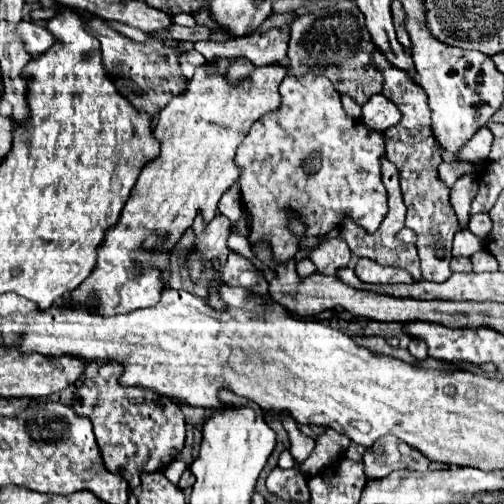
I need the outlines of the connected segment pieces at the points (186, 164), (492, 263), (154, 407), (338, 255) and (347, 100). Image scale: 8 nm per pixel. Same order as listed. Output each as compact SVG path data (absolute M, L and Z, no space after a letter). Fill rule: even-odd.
M214 62L194 72L186 94L174 96L170 104L160 110L154 128L160 142L160 156L142 170L120 220L104 234L104 242L100 242L96 266L88 278L64 298L66 306L82 306L92 314L112 316L158 304L160 290L168 284L168 268L150 262L150 254L170 254L182 234L192 226L196 214L202 214L204 224L216 216L220 196L240 176L240 166L236 166L234 160L236 150L258 118L278 110L278 88L286 72L280 64L260 66L240 82L238 88L228 86L224 72ZM148 236L158 236L150 252L144 248Z
M486 250L476 252L472 258L472 268L474 272L496 272L498 270L498 262L492 258L492 254L488 254Z
M104 362L98 374L86 378L76 390L72 408L80 416L90 418L106 469L124 476L130 482L130 488L136 488L142 472L160 470L180 454L186 438L186 422L172 398L164 398L146 388L120 386L118 378L120 366L116 366L116 362Z
M328 238L310 252L310 260L316 266L316 274L336 274L336 270L348 266L350 248L342 238Z
M342 94L342 96L340 96L340 100L342 100L342 108L346 110L346 114L348 114L348 116L352 116L352 118L360 118L360 110L362 110L362 108L360 108L360 106L350 98L350 96Z

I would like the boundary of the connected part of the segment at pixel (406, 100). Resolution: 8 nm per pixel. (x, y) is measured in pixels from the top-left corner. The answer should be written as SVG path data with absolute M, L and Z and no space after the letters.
M376 50L372 56L372 64L382 72L384 76L384 94L398 106L402 112L402 122L394 128L388 128L384 132L386 136L386 158L398 168L400 180L402 180L402 196L404 204L408 208L406 212L406 226L412 228L418 236L416 248L420 256L420 270L422 278L430 282L444 282L452 276L450 260L452 260L452 238L458 232L458 220L450 206L448 194L450 190L436 178L436 166L442 162L440 150L436 146L432 126L430 126L430 110L428 102L424 98L424 90L420 90L418 84L414 84L404 70L394 68L380 50Z

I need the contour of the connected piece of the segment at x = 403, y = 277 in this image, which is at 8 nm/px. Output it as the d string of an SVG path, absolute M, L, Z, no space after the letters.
M360 258L356 266L356 274L366 284L412 284L414 278L408 270L400 270L398 266L380 266L368 258Z

